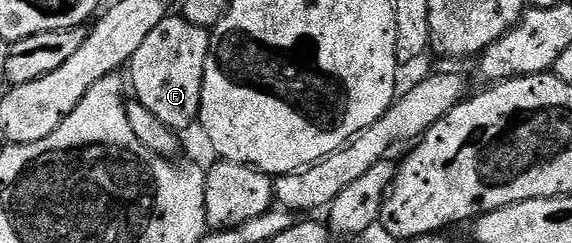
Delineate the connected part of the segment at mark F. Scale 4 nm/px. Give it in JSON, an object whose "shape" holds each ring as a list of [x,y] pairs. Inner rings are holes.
{"shape":[[[171,16],[160,20],[160,24],[152,28],[144,44],[140,44],[140,48],[136,48],[130,58],[128,86],[134,89],[133,97],[144,104],[144,108],[148,108],[148,112],[152,112],[152,116],[156,116],[156,120],[160,120],[160,124],[169,130],[183,132],[198,122],[210,35],[209,30],[188,24],[188,20],[180,16]]]}

